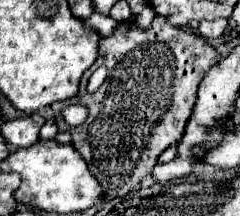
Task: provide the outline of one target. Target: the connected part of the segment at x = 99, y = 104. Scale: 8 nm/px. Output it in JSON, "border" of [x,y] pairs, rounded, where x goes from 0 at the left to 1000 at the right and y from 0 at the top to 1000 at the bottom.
{"border":[[[650,74],[617,139],[583,139],[550,102],[492,111],[492,130],[475,139],[467,167],[417,185],[417,250],[392,287],[392,324],[408,306],[442,306],[450,352],[392,435],[358,426],[358,380],[375,352],[342,352],[333,435],[317,454],[325,481],[342,481],[375,509],[367,556],[342,583],[292,593],[267,574],[258,528],[250,528],[283,472],[242,472],[242,481],[217,481],[208,500],[225,519],[242,602],[300,620],[300,676],[367,750],[375,796],[408,824],[408,843],[433,880],[433,926],[533,907],[592,870],[625,870],[642,852],[633,778],[650,769],[658,722],[708,667],[733,667],[758,639],[775,556],[792,546],[792,519],[808,491],[808,444],[817,444],[825,389],[850,361],[850,343],[892,296],[908,296],[908,278],[917,278],[917,250],[850,176],[767,148],[758,130],[725,130],[675,74]]]}

